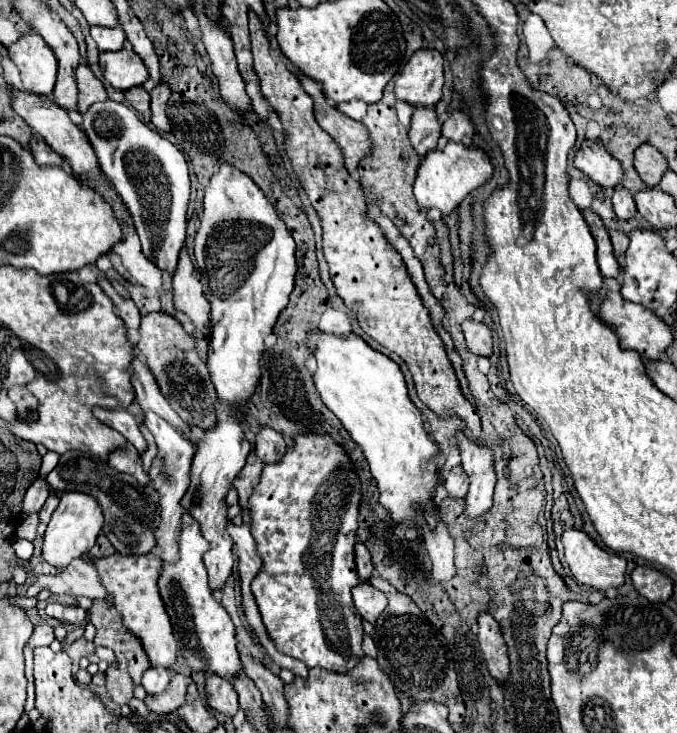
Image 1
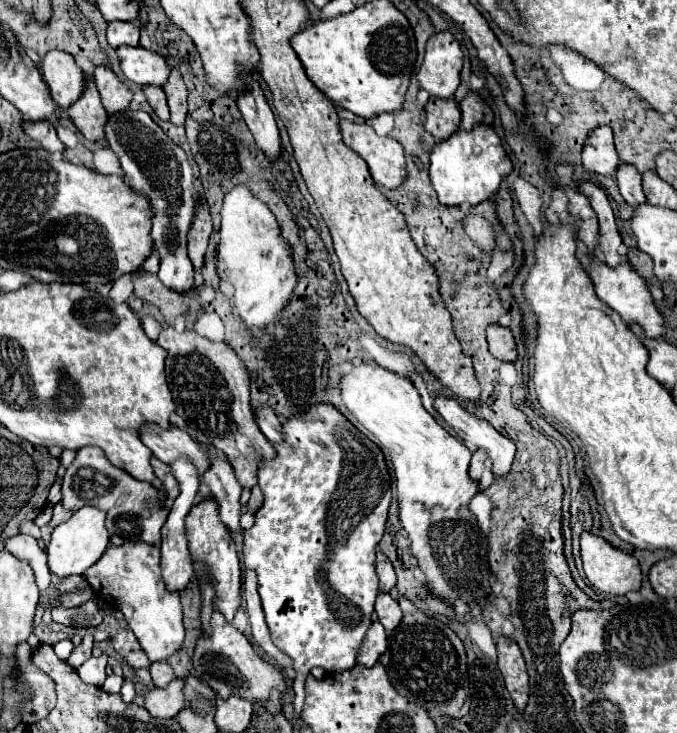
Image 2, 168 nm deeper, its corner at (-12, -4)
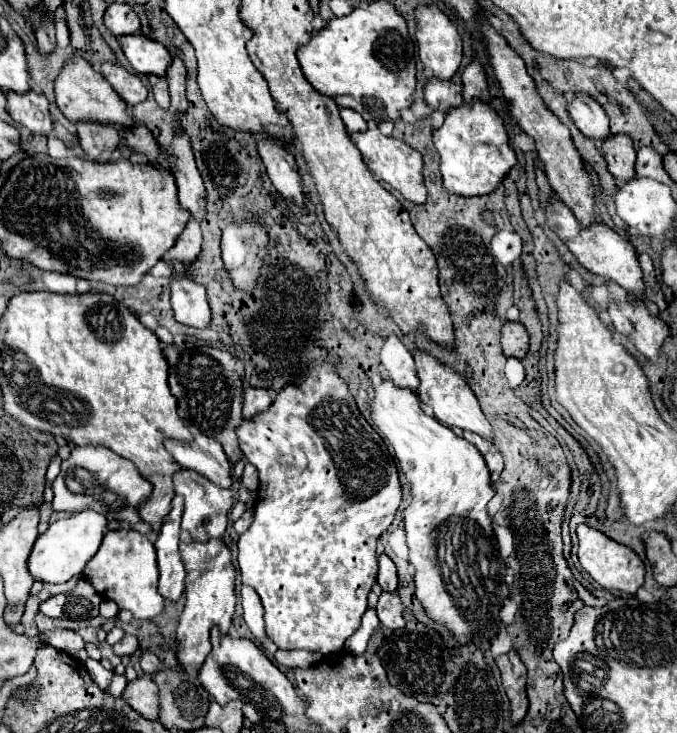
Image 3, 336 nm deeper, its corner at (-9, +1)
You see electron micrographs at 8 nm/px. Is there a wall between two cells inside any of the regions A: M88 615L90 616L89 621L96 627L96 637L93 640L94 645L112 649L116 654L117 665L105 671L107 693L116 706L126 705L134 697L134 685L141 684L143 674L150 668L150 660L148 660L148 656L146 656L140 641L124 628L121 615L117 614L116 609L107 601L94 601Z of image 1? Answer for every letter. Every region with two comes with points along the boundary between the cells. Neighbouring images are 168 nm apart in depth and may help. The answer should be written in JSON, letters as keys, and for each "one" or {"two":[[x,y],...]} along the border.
{"A":"one"}

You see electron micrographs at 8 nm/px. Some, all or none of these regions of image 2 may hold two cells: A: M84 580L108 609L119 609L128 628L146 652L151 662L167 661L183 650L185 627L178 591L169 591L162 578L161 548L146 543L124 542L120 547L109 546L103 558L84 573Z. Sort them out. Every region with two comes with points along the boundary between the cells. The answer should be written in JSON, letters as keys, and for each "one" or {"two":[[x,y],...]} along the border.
{"A":"one"}

